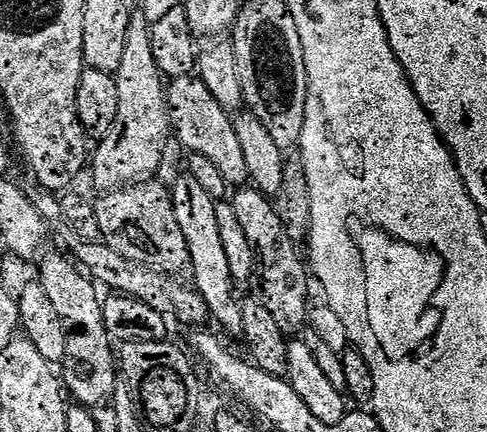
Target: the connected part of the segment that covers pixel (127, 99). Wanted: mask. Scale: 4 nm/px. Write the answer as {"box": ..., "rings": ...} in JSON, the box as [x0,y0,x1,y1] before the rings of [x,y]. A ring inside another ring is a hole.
{"box":[90,18,172,193],"rings":[[[131,18],[124,58],[116,72],[120,109],[112,129],[101,136],[99,143],[102,144],[95,151],[93,148],[90,159],[90,174],[102,193],[123,190],[125,185],[134,182],[151,182],[166,155],[166,142],[172,139],[171,111],[167,104],[168,83],[153,55],[151,28],[146,19]]]}

